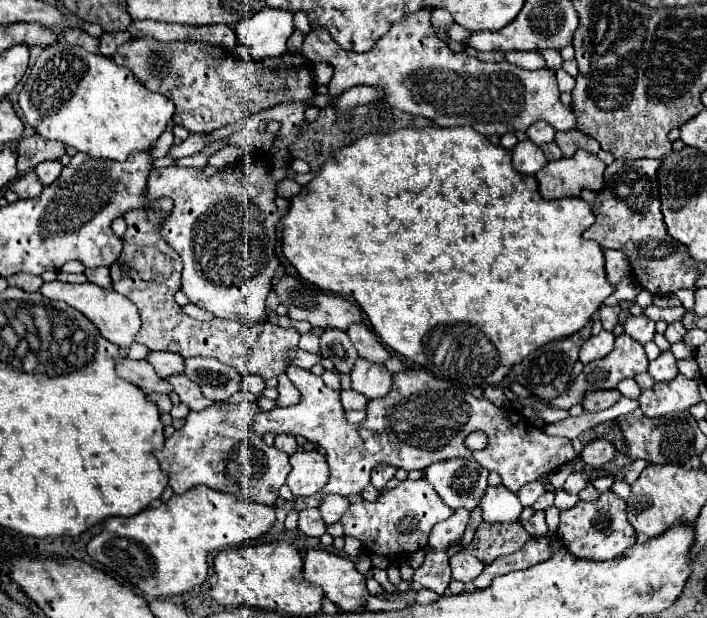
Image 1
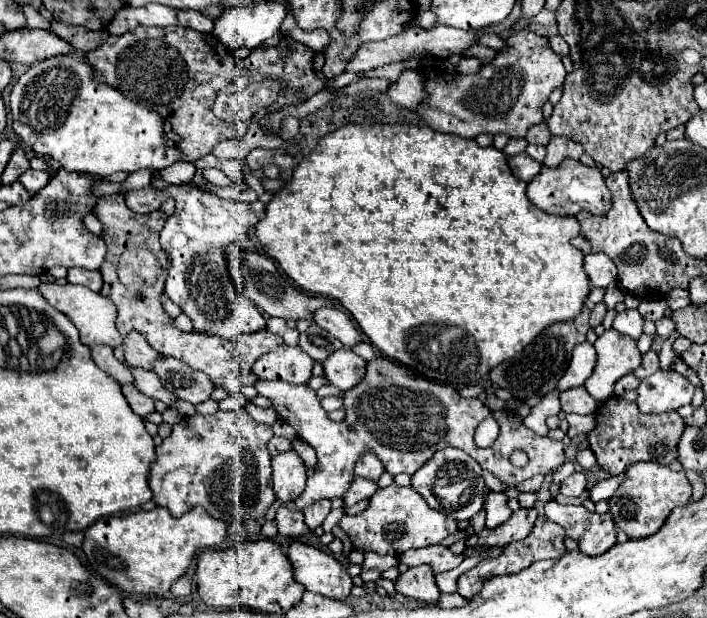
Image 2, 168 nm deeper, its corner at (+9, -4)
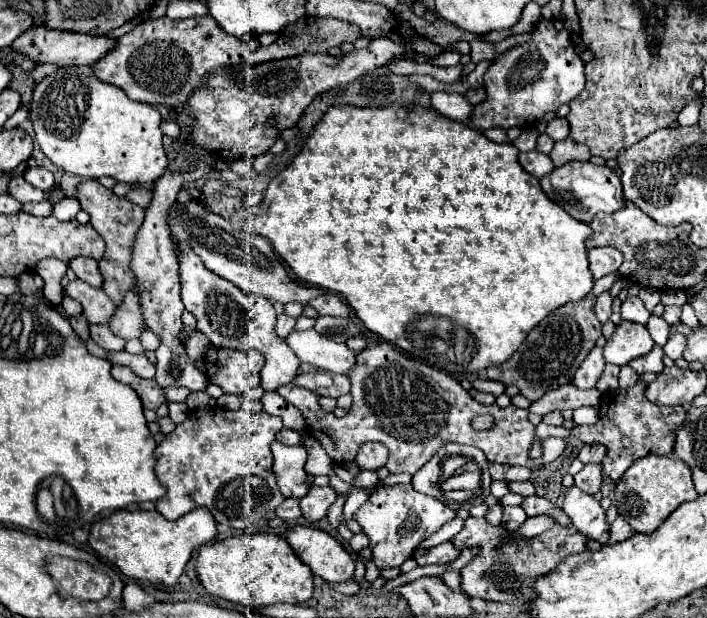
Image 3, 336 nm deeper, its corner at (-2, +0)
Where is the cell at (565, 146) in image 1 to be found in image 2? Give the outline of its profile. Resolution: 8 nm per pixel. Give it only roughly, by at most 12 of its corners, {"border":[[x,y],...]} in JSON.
{"border":[[553,136],[543,164],[555,168],[565,158],[579,160],[583,146]]}

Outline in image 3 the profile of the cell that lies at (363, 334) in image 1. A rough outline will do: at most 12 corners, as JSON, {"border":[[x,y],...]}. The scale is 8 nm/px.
{"border":[[336,294],[314,298],[310,306],[320,316],[350,318],[346,302]]}

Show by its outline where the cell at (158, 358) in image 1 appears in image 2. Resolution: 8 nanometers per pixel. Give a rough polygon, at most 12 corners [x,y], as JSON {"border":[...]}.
{"border":[[137,332],[123,336],[129,366],[153,370],[157,352]]}

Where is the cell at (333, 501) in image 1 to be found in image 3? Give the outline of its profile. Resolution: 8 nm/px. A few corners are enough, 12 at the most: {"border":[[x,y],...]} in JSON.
{"border":[[312,486],[300,500],[308,522],[326,518],[338,494],[332,486]]}

